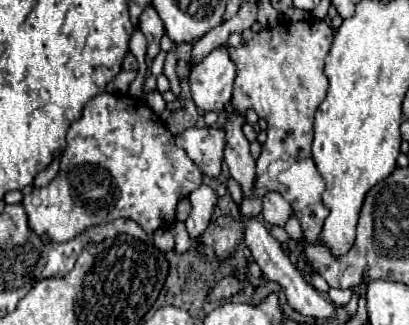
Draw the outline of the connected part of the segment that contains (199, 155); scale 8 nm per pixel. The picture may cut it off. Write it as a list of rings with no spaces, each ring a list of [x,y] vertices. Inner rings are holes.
[[[190,127],[184,133],[174,135],[178,147],[182,147],[188,157],[200,167],[202,175],[218,177],[220,161],[224,157],[226,133],[216,127]]]

